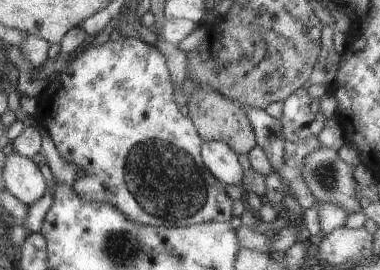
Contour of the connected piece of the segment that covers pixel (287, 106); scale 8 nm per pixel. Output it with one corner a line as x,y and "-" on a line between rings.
301,86
283,100
279,120
284,141
282,158
287,167
300,170
307,154
324,147
317,140
325,119
319,112
319,98
309,96

